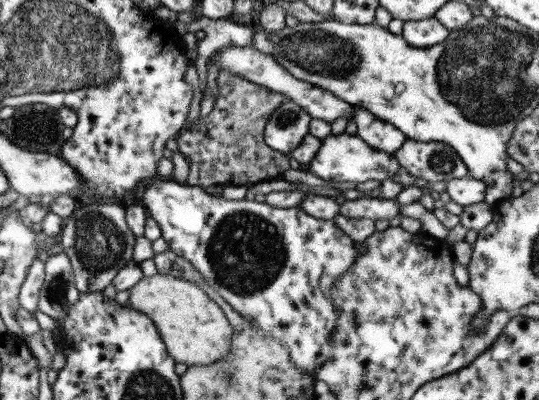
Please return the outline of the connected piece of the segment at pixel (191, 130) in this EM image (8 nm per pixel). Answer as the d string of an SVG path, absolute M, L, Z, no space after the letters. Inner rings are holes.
M226 70L218 71L215 81L218 97L214 107L174 137L178 151L189 165L186 180L181 184L200 188L214 184L248 186L263 180L280 179L284 170L289 168L289 157L266 146L263 132L270 113L287 97Z

